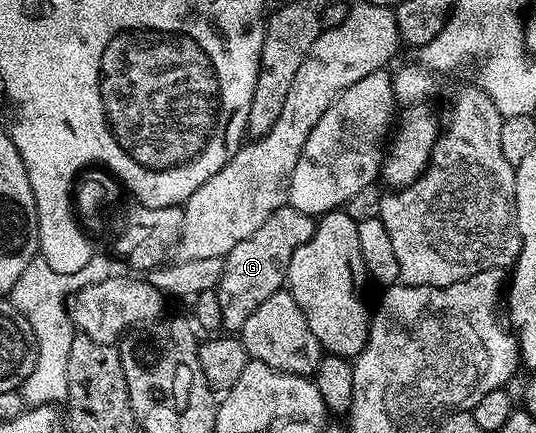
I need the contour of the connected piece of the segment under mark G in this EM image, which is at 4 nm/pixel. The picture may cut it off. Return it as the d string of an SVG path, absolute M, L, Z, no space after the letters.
M289 206L276 210L256 234L248 234L244 242L232 246L230 253L222 262L222 277L217 286L220 298L220 314L222 328L227 333L241 333L244 322L252 315L252 310L264 302L264 298L272 298L286 282L288 262L292 262L292 254L308 242L314 233L315 217L304 214L300 210Z

